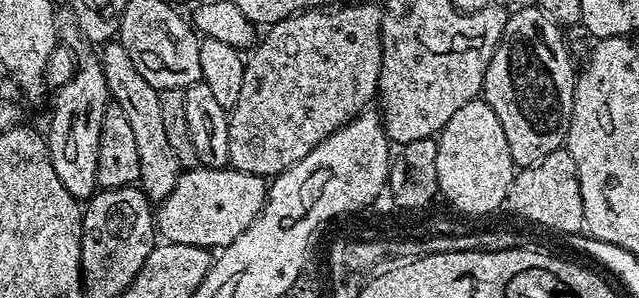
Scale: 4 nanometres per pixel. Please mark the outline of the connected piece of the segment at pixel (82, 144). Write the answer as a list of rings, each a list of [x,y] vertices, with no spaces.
[[[74,23],[59,25],[62,44],[75,55],[75,74],[58,86],[55,106],[51,109],[51,126],[45,129],[45,140],[53,171],[61,179],[65,191],[76,199],[90,199],[100,188],[97,163],[101,159],[101,127],[109,104],[103,62],[96,46],[84,37]]]

